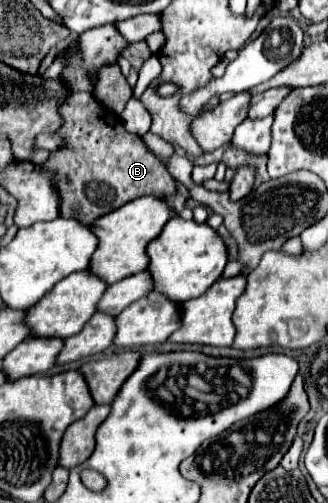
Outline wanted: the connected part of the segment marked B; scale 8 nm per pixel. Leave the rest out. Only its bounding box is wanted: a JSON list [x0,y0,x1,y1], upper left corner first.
[40,92,178,226]

